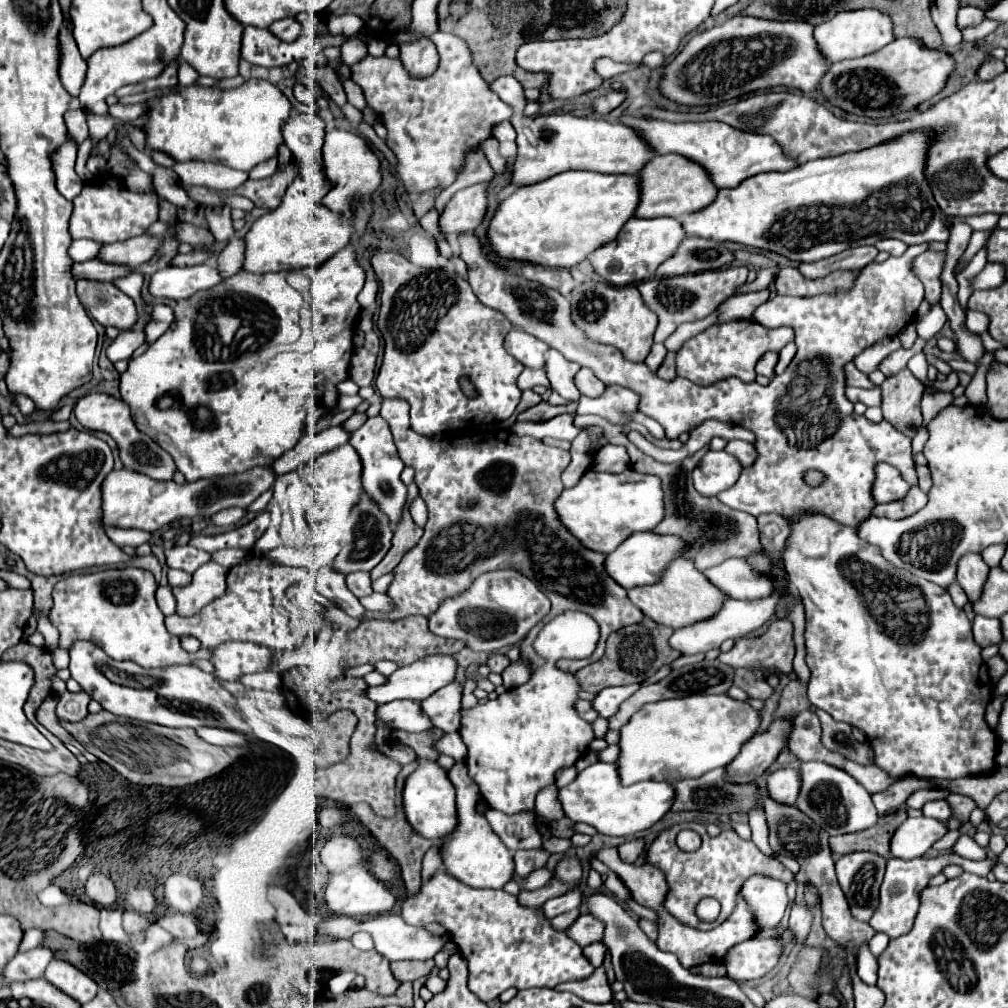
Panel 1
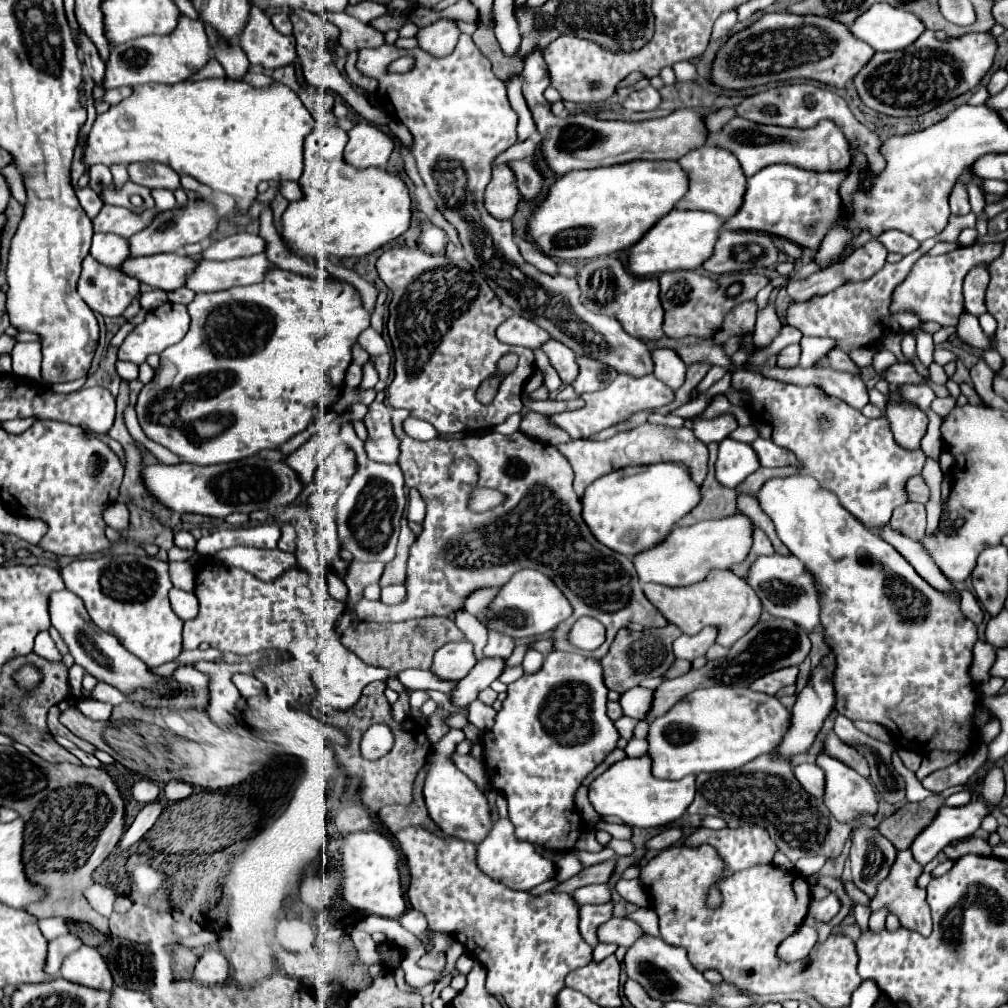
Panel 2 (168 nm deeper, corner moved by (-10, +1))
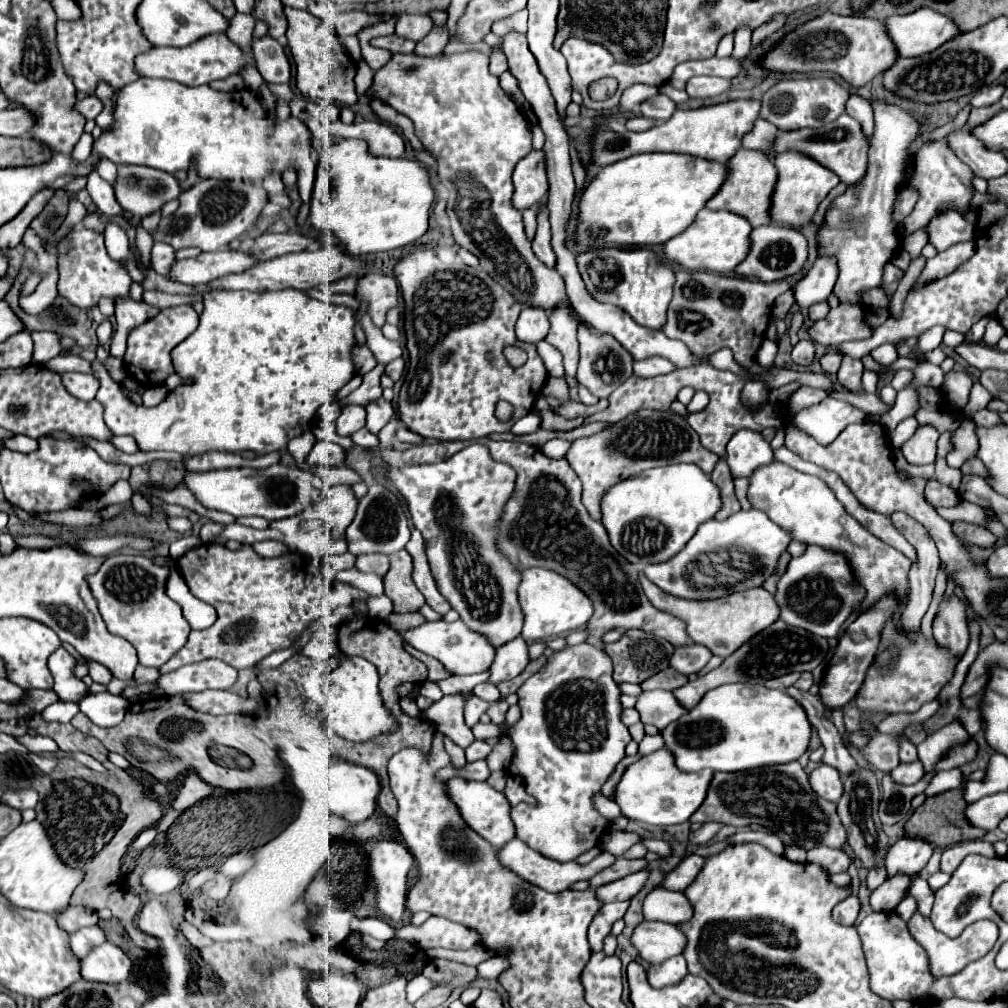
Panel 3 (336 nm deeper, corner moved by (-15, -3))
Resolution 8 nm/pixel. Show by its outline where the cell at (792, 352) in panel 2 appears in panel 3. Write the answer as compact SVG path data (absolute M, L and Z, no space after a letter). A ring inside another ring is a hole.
M800 340L792 350L792 362L808 366L816 358L816 346L812 340Z

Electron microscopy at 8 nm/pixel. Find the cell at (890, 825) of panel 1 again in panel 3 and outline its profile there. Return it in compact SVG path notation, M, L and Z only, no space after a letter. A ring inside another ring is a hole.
M948 790L944 794L926 798L926 802L914 810L912 818L904 826L906 838L924 838L924 842L932 842L934 848L946 848L964 840L976 840L984 836L984 830L976 830L964 818L964 792L962 790Z

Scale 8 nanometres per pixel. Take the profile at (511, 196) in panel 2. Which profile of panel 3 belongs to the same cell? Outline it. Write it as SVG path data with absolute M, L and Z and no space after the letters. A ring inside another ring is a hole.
M542 150L530 152L516 164L516 170L512 172L512 184L514 184L512 206L516 206L516 210L530 208L548 194Z

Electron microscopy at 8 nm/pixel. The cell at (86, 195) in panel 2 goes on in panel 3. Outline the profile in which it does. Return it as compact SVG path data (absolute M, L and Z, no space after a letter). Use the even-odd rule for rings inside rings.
M88 212L86 216L84 216L84 220L82 220L82 224L84 224L84 228L88 228L88 230L96 230L98 234L104 234L104 218L102 218L102 214L100 212Z

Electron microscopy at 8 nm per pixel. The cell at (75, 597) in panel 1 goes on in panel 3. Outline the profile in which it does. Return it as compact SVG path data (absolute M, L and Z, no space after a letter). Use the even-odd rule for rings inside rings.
M112 554L102 562L98 572L88 578L88 586L108 630L126 638L136 648L142 666L160 668L184 646L190 634L182 608L166 594L166 580L170 572L170 566L156 566L152 558L146 556Z

